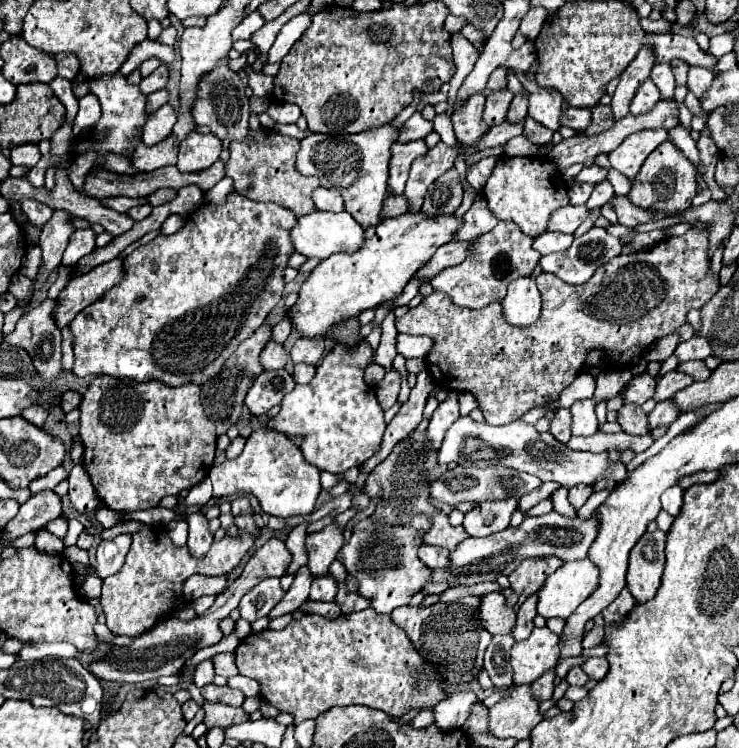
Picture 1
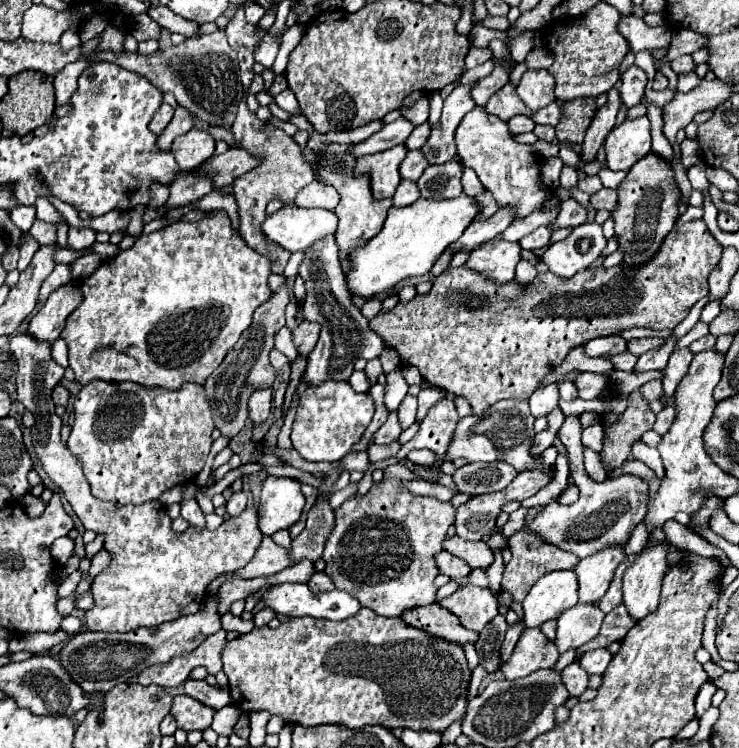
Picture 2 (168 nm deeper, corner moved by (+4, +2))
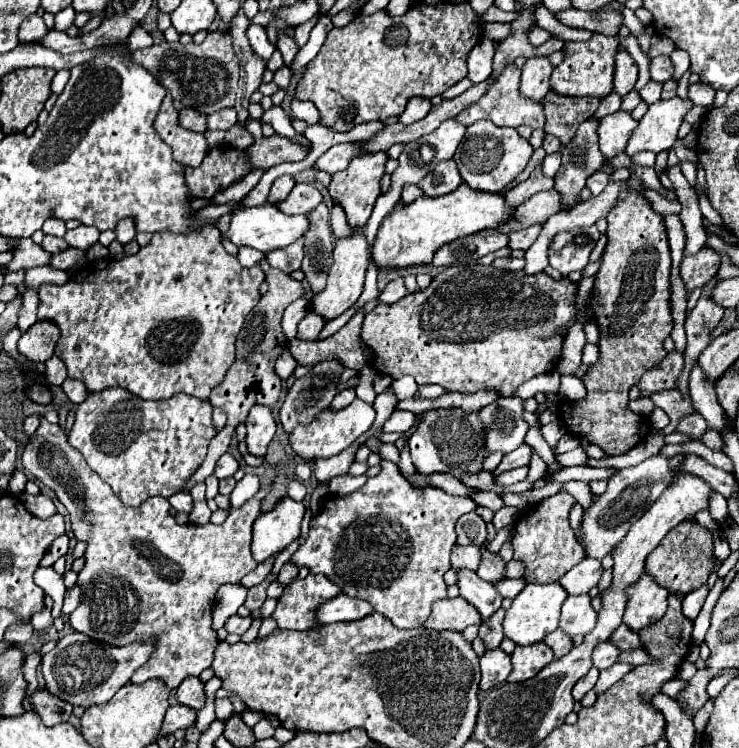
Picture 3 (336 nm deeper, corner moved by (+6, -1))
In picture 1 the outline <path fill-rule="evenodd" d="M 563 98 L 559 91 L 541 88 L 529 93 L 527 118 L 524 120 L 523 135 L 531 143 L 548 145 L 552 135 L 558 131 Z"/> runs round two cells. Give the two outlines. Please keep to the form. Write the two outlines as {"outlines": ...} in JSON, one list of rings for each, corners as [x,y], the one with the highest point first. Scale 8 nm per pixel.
{"outlines":[[[[541,88],[529,93],[527,116],[537,123],[548,127],[551,131],[558,131],[560,115],[562,113],[563,98],[559,91]]],[[[527,116],[524,120],[523,135],[527,137],[531,143],[537,145],[548,145],[552,143],[552,135],[555,131],[551,131],[548,127],[544,127],[541,123],[537,123],[530,116]]]]}

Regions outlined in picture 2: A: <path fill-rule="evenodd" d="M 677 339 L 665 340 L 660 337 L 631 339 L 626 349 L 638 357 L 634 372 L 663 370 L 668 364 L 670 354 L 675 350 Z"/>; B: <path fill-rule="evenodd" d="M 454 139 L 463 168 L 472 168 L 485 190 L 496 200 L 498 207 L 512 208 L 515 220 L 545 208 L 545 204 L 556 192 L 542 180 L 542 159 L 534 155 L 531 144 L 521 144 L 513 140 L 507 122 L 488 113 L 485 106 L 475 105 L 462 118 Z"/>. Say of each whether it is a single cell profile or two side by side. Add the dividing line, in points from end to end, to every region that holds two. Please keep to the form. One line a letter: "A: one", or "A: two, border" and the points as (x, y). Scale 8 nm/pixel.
A: two, border (667, 341), (661, 346), (643, 352), (638, 357)
B: one

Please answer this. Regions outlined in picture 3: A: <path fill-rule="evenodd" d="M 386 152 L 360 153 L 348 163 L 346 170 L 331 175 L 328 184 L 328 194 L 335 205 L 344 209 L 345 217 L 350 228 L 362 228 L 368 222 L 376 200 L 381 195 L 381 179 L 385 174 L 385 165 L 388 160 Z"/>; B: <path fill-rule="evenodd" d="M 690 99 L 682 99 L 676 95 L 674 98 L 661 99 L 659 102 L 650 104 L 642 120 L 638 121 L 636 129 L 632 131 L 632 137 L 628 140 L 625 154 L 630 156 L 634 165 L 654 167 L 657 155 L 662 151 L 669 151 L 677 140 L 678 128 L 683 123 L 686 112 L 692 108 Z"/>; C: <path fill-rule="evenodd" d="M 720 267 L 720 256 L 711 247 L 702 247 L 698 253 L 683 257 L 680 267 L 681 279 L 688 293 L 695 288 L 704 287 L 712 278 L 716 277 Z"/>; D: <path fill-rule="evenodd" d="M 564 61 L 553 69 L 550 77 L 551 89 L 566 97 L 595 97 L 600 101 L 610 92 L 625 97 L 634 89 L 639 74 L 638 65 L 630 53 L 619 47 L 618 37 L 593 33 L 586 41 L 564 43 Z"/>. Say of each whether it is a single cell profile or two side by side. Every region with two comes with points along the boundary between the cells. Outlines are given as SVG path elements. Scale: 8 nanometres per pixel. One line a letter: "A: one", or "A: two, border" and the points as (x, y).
A: one
B: two, border (657, 154), (650, 149), (646, 149), (630, 156)
C: one
D: two, border (620, 48), (614, 56), (613, 91)

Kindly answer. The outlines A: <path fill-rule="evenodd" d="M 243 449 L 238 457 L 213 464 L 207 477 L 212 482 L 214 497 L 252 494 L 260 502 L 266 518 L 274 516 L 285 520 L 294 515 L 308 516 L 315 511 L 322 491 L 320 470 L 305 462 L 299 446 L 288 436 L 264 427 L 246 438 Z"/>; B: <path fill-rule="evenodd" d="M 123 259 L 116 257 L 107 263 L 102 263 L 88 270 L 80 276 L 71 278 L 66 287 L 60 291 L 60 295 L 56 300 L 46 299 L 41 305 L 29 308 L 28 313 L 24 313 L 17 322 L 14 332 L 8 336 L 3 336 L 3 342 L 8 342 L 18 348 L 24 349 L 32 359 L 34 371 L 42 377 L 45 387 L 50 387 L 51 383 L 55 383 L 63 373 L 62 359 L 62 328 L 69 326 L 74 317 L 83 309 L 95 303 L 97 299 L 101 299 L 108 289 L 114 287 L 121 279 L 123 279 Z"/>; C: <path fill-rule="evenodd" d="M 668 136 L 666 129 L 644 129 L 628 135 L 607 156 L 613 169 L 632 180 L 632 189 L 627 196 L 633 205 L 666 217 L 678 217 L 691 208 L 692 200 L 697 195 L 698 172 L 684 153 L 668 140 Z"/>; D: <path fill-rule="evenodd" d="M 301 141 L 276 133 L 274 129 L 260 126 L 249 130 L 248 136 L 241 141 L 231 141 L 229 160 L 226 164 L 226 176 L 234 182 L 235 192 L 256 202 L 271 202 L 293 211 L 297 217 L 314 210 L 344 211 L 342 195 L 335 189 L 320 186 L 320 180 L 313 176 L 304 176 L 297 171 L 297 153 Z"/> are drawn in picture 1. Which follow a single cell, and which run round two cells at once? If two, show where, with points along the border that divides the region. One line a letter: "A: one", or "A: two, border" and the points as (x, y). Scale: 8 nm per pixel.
A: one
B: two, border (55, 300), (56, 304), (52, 317), (53, 321), (61, 329)
C: two, border (667, 140), (664, 140), (643, 161), (632, 180)
D: two, border (319, 186), (311, 193), (312, 204), (316, 209)

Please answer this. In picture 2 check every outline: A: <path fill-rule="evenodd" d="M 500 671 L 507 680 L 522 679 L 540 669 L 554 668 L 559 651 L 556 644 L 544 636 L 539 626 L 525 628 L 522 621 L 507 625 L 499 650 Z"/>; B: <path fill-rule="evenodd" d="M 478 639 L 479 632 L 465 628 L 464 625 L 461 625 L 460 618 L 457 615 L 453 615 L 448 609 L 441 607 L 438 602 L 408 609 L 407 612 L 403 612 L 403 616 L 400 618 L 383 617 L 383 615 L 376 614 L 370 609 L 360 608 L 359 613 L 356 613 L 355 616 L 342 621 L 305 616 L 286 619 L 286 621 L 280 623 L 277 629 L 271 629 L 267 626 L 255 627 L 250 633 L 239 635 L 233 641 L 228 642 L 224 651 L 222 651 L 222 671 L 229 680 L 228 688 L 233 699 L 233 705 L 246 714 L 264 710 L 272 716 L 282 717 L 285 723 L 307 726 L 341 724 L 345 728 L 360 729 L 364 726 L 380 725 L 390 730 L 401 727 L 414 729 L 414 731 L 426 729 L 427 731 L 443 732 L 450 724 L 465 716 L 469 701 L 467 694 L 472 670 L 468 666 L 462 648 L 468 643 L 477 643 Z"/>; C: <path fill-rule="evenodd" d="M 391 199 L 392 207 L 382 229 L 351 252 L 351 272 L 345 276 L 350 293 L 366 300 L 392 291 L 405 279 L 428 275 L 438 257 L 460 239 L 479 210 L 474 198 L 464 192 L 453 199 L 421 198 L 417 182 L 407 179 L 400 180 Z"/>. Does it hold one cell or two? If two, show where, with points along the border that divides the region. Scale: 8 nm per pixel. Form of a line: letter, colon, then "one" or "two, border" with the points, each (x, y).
A: two, border (525, 628), (521, 632), (509, 657), (501, 664)
B: two, border (398, 618), (434, 636), (458, 643), (462, 647)
C: two, border (420, 198), (406, 206), (392, 206)

